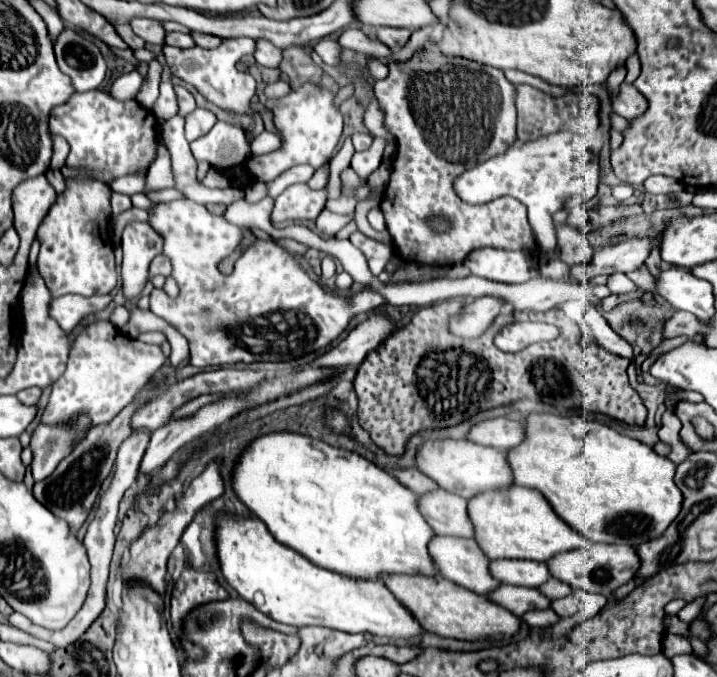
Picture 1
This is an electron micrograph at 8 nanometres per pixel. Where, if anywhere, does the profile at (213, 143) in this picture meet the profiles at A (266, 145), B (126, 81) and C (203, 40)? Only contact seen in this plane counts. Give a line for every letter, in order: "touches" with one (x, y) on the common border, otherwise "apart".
A: touches (250, 147)
B: apart
C: apart

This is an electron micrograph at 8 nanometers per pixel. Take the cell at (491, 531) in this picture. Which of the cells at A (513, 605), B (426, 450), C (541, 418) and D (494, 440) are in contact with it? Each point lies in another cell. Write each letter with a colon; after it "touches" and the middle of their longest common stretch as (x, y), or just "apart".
A: apart
B: touches (489, 490)
C: touches (552, 508)
D: apart

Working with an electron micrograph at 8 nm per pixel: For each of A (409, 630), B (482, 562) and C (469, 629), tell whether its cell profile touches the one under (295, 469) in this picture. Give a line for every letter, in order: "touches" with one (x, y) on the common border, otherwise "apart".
A: touches (308, 558)
B: touches (431, 555)
C: touches (407, 574)

